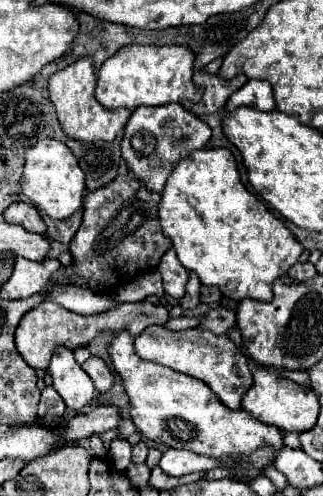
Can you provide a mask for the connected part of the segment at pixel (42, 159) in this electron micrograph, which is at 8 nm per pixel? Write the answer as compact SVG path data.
M45 138L25 150L21 188L23 188L23 194L31 198L39 210L43 210L47 216L55 220L63 220L63 218L69 218L83 202L85 174L79 168L77 158L67 148L67 144L53 138Z

